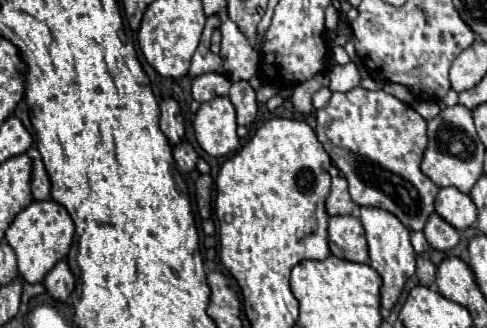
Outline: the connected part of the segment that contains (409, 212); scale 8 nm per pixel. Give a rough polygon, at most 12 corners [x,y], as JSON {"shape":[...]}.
{"shape":[[383,90],[333,92],[317,138],[357,206],[411,232],[435,212],[427,120]]}

